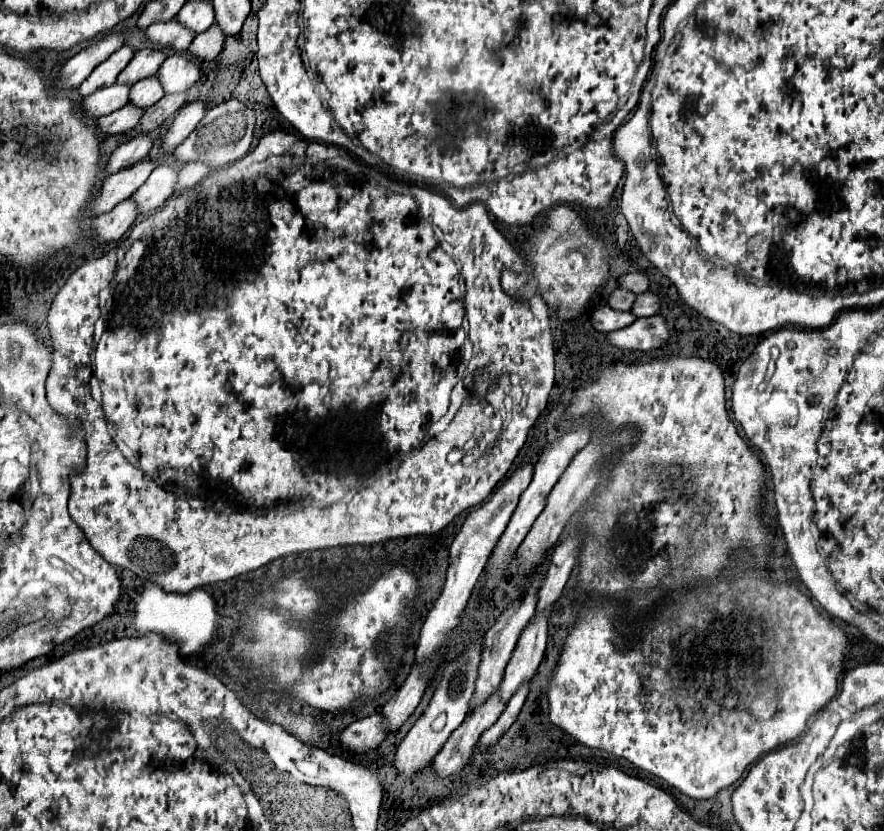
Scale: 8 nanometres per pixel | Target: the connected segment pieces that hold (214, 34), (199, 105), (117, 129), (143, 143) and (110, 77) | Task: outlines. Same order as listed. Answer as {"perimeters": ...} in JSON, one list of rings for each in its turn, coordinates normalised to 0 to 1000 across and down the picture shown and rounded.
{"perimeters":[[[[242,28],[240,32],[235,32],[229,42],[222,42],[217,54],[213,57],[213,61],[224,69],[224,71],[231,71],[231,73],[238,73],[242,71],[249,61],[251,61],[251,54],[253,54],[253,47],[256,42],[251,42],[251,37],[247,37],[247,30]]],[[[222,119],[222,122],[217,122],[217,124],[208,126],[208,129],[201,134],[197,148],[192,150],[192,155],[190,155],[190,160],[188,160],[186,182],[188,182],[188,184],[195,184],[195,182],[222,155],[222,150],[231,143],[233,134],[235,134],[235,131],[233,131],[233,122],[229,122],[229,119]]],[[[143,126],[120,141],[113,141],[111,143],[111,150],[115,158],[120,160],[140,160],[140,158],[147,158],[154,153],[154,148],[158,148],[161,138],[163,138],[165,131],[158,131],[158,129],[152,129],[152,126]]],[[[156,160],[154,165],[149,165],[147,170],[138,172],[124,189],[122,199],[120,199],[120,206],[122,208],[131,208],[136,203],[143,203],[152,196],[156,196],[158,191],[163,191],[170,179],[174,174],[174,165],[170,160]]],[[[140,54],[138,59],[133,59],[131,64],[127,64],[118,76],[113,76],[104,88],[102,93],[88,105],[90,114],[93,117],[100,117],[102,112],[106,112],[109,107],[113,105],[120,105],[120,102],[127,102],[131,97],[131,93],[136,90],[136,85],[147,76],[147,71],[152,69],[152,59]]]]}

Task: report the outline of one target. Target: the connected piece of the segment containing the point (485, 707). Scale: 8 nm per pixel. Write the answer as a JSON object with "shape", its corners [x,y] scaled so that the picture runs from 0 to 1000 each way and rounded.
{"shape":[[[559,832],[548,846],[543,846],[527,860],[525,870],[516,875],[516,880],[511,880],[509,889],[491,913],[491,925],[498,935],[507,935],[529,918],[534,899],[543,889],[545,880],[550,880],[563,865],[570,851],[572,848],[566,841],[566,832]]]}

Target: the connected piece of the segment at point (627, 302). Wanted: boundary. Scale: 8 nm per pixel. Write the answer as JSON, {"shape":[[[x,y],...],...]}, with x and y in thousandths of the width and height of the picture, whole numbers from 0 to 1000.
{"shape":[[[701,345],[701,348],[692,350],[692,355],[688,360],[688,367],[695,369],[695,372],[699,372],[699,374],[713,374],[715,367],[717,367],[717,360],[719,360],[719,355],[715,350]]]}

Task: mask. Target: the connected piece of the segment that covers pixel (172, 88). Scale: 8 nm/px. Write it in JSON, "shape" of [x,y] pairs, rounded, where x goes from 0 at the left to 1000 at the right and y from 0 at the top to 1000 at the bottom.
{"shape":[[[213,61],[197,64],[188,69],[179,85],[179,93],[188,112],[210,110],[226,95],[226,78],[219,73],[219,69],[215,69]]]}

